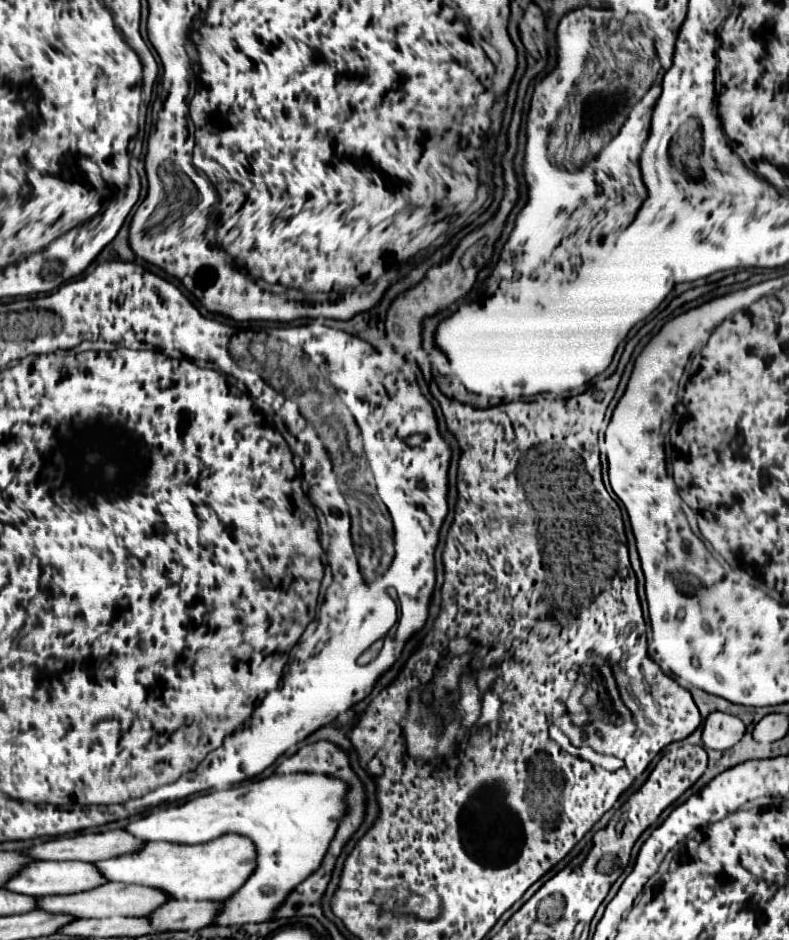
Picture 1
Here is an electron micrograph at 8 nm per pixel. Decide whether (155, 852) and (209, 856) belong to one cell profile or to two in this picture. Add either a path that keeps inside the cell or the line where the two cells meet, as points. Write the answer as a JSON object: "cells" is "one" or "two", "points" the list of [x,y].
{"cells":"one","points":[[183,869]]}

